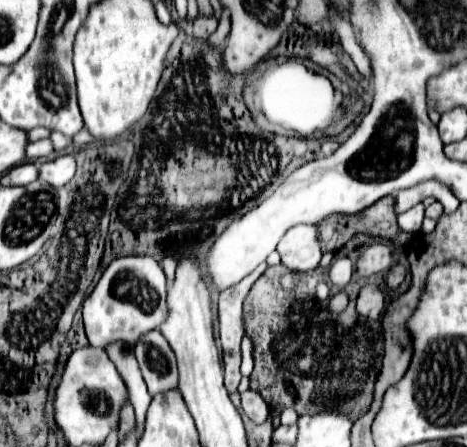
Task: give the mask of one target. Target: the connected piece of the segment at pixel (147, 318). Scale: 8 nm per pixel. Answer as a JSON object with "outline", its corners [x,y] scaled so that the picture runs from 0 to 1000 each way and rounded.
{"outline":[[[315,570],[242,579],[238,593],[221,606],[199,655],[178,678],[178,718],[182,718],[186,758],[195,776],[216,776],[216,781],[251,763],[289,772],[306,749],[315,749],[328,736],[340,736],[345,723],[358,714],[358,700],[362,700],[362,687],[358,687],[358,647],[353,647],[349,602],[328,575],[315,575]]]}

